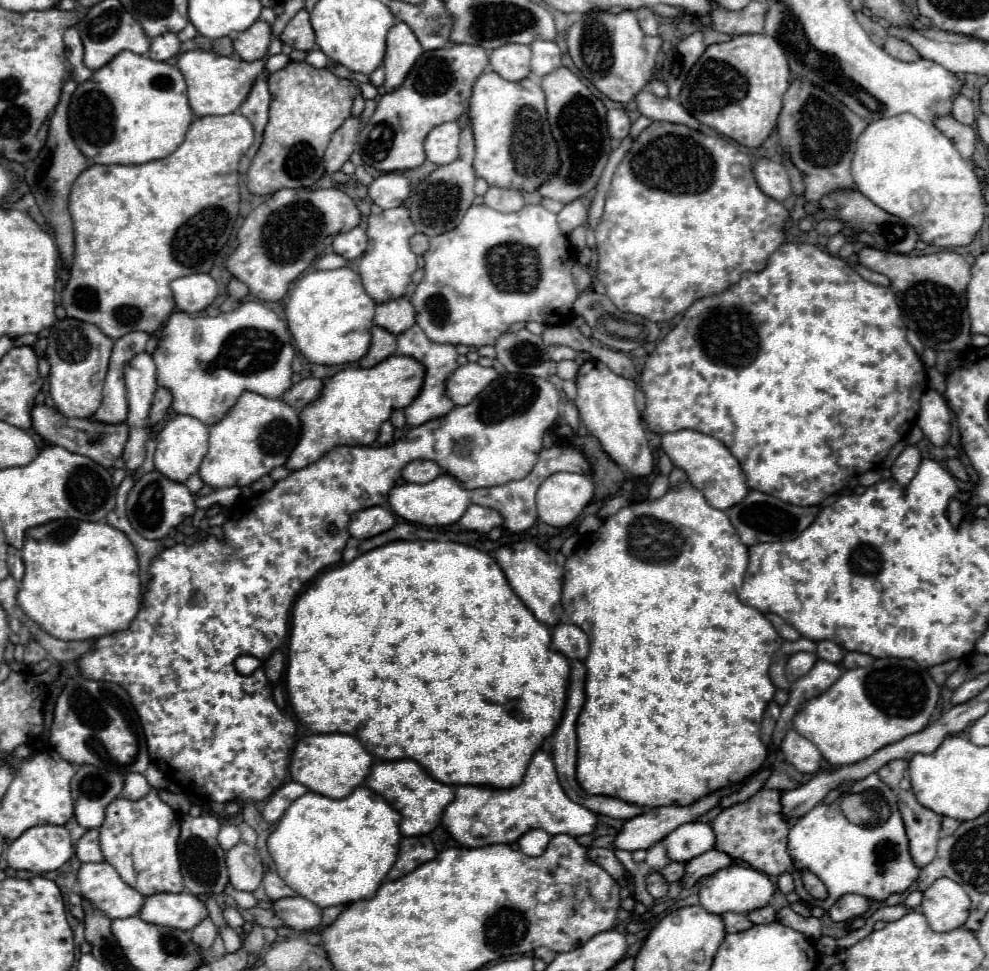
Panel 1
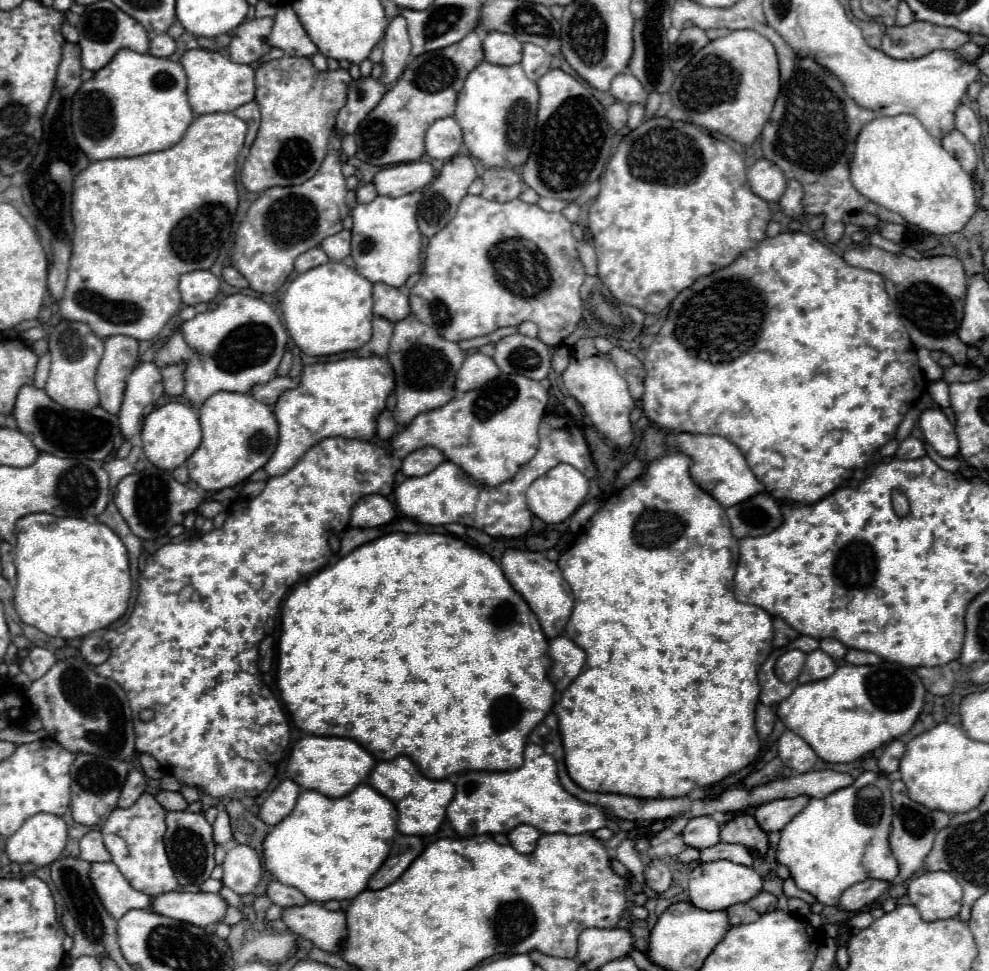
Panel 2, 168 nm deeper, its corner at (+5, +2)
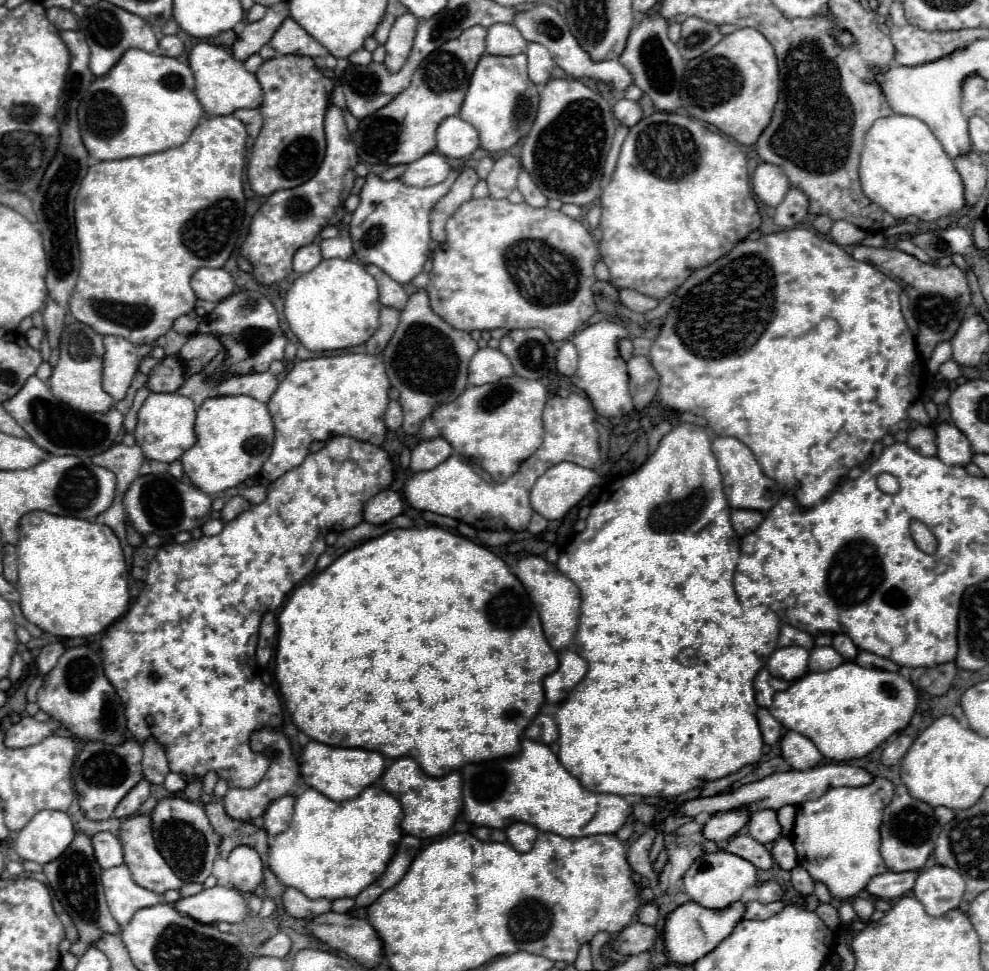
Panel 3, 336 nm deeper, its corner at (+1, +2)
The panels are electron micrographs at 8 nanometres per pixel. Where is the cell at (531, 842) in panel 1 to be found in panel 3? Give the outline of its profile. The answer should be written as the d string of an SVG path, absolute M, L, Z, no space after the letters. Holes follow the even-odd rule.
M516 822L512 824L508 830L506 830L506 836L508 836L508 842L520 850L520 852L528 852L532 850L534 842L536 842L536 836L538 836L538 830L530 824L524 824L524 822Z

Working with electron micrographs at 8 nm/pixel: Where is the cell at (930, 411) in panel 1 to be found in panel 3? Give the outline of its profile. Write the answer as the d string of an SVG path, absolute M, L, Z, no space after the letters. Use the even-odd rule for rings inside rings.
M940 422L936 426L936 446L938 458L948 466L966 466L972 460L968 438L964 438L964 434L950 422Z

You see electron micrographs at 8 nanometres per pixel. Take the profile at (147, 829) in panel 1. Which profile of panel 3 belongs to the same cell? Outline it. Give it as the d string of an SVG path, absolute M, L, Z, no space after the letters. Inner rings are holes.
M136 814L136 816L124 818L122 824L120 824L118 838L122 842L124 862L130 868L130 874L132 874L132 878L138 886L142 886L146 890L152 890L156 894L164 894L170 888L178 890L182 886L180 878L176 878L172 868L164 862L162 854L156 850L156 842L152 838L152 816L150 814Z

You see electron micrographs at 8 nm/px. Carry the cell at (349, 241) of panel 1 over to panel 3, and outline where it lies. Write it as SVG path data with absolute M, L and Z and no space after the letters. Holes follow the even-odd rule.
M340 234L330 240L320 242L324 258L350 258L352 256L352 240L348 234Z

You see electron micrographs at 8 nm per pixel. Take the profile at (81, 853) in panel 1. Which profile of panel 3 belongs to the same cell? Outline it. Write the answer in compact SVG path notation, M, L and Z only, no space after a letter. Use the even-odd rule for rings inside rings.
M98 832L98 834L94 834L92 836L92 846L94 846L96 860L98 860L98 864L102 868L112 868L112 866L124 864L120 840L112 832Z

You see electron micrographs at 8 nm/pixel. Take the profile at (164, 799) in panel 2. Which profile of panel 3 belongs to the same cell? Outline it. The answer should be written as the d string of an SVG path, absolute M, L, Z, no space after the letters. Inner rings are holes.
M192 780L188 782L188 786L184 788L184 796L192 802L198 802L200 796L202 796L202 782L200 780Z

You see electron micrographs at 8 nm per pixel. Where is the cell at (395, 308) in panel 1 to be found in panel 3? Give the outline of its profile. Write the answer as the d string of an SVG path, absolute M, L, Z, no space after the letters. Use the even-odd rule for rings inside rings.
M366 266L366 270L376 278L378 282L378 290L380 290L380 304L382 306L392 306L396 310L404 310L404 302L408 302L408 294L402 288L402 284L398 284L396 280L392 280L388 274L384 274L380 268L376 266Z

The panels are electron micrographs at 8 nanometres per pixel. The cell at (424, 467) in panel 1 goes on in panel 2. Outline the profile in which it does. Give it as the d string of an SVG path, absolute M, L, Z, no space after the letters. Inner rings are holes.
M426 446L426 448L414 450L412 454L408 454L408 458L404 458L404 462L402 462L402 472L404 472L404 476L428 474L428 472L432 472L440 462L444 462L444 454L442 454L438 448Z

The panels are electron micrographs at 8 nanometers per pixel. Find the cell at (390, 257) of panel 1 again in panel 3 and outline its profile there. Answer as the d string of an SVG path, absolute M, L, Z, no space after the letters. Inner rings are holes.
M458 170L448 180L430 188L404 186L400 180L384 182L376 174L366 176L360 192L360 206L352 214L350 238L354 256L362 264L374 264L400 284L410 282L422 272L426 252L430 248L430 210L450 190Z

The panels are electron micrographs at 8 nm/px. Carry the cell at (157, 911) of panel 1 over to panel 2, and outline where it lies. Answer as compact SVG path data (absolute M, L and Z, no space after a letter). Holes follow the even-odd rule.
M164 892L156 896L152 910L164 914L168 918L176 918L180 922L188 922L194 926L210 926L224 918L228 902L220 894L212 892Z

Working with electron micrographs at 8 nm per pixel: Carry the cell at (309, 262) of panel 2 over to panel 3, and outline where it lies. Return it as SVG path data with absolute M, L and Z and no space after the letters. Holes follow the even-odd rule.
M308 244L304 248L300 248L294 256L294 272L298 274L306 274L310 272L314 266L318 266L322 262L322 254L320 254L320 246L318 244Z

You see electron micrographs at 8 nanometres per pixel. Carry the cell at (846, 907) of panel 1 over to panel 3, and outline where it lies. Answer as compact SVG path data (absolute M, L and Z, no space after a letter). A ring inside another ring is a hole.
M886 872L886 874L878 874L874 876L868 886L866 892L874 898L902 898L904 894L908 894L914 888L916 882L916 872Z

